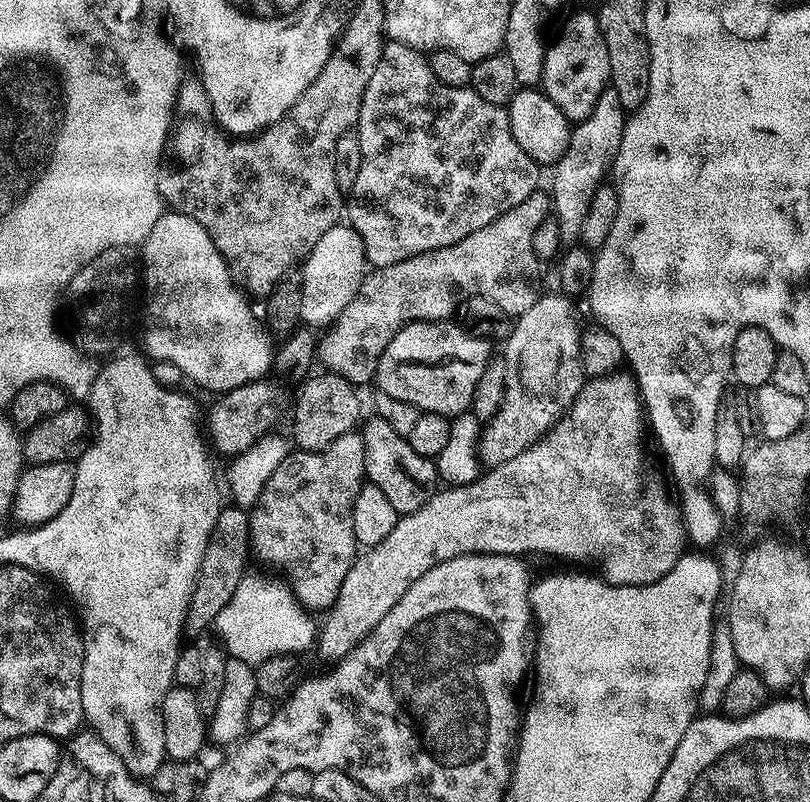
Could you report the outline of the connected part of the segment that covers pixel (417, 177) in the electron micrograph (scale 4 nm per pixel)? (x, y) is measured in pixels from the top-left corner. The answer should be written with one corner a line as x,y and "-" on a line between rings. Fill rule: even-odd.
385,43
382,58
374,70
374,75
370,77
370,86
366,86
366,94
362,94
360,117
354,134
360,139
362,167
358,170
358,179
354,182
346,200
346,220
362,238
367,263
373,269
385,268
406,258
414,258
418,254
426,254
430,250
439,248
449,248
462,242
462,238
474,234
474,230
482,230
482,226
490,226
494,218
501,216
508,208
518,206
518,202
526,202
526,198
530,198
530,194
537,191
539,185
536,183
540,180
541,165
534,163
530,154
526,154
526,150
522,150
522,146
514,142
507,107
490,105
485,99
480,98
471,86
466,88
442,86
442,82
438,82
438,78
434,78
430,70
427,55
420,49
411,48
405,44

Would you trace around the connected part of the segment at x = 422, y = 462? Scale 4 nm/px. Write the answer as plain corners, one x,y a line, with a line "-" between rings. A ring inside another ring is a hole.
373,415
371,419
365,419
362,424
362,435
364,438
364,475
367,483
378,486
378,490
382,490
382,494
386,494
386,499
390,502
390,506
394,506
394,510
398,514
407,514
418,510
422,506
426,506
426,502
430,502
430,498
436,495
438,491
436,460
418,454
414,450
414,446
410,446
408,437
398,434
390,426
389,422
384,421
382,417

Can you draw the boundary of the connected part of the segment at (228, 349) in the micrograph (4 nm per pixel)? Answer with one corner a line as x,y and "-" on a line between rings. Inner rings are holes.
167,211
155,223
142,251
148,316
144,346
149,359
172,364
188,379
215,394
263,379
273,369
273,333
256,316
247,293
237,286
200,223
181,212

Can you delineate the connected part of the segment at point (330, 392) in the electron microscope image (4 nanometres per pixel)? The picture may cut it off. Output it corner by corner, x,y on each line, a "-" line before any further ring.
323,374
324,376
311,375
304,385
296,400
292,412
292,436
296,439
295,447
301,452
321,452
342,438
342,434
353,431
361,423
360,396
357,385
350,383
346,378

